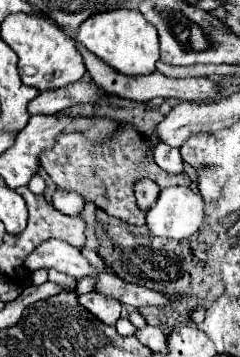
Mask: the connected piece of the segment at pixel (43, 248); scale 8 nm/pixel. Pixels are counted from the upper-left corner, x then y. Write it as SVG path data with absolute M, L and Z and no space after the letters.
M46 240L44 244L40 244L30 254L30 258L26 258L26 268L32 272L38 268L54 268L78 280L98 274L98 270L90 266L90 262L82 256L80 248L74 248L64 240Z

